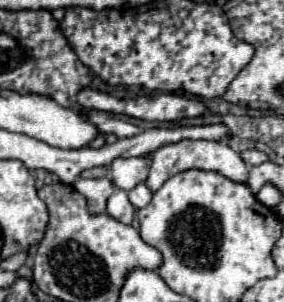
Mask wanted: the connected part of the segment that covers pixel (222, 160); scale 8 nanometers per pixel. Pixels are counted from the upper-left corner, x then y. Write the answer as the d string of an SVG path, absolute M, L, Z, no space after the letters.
M184 140L184 142L176 142L172 146L160 146L160 150L154 150L152 154L148 154L152 166L146 178L146 186L156 192L166 178L196 168L196 170L206 170L206 172L218 172L222 176L226 176L232 182L246 182L248 180L248 166L244 164L244 160L240 158L240 154L236 154L228 144L222 142L214 142L214 140Z

